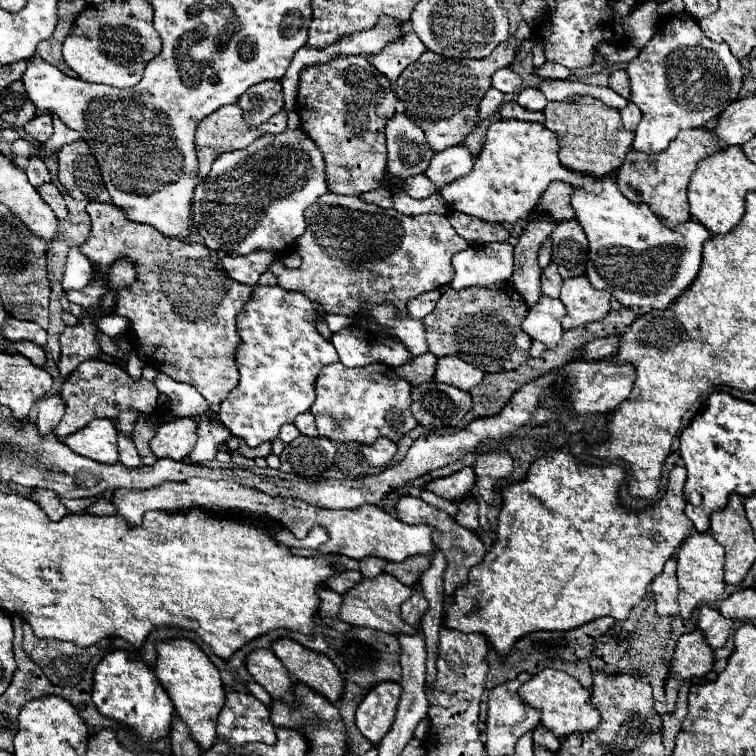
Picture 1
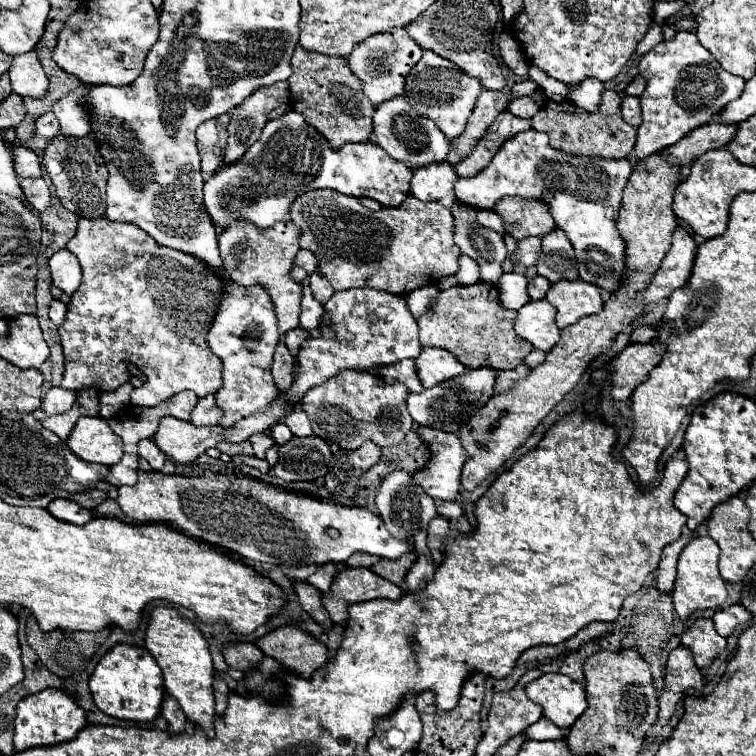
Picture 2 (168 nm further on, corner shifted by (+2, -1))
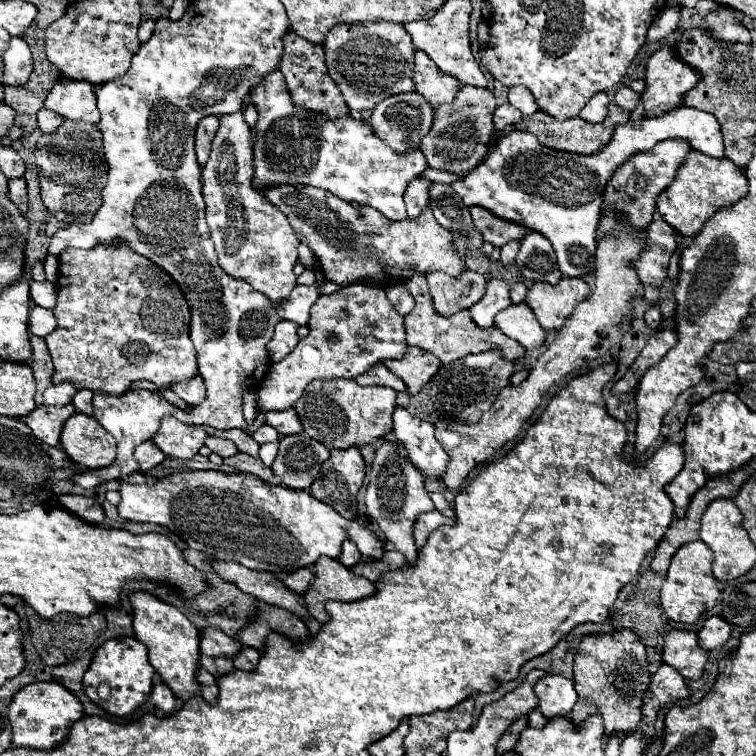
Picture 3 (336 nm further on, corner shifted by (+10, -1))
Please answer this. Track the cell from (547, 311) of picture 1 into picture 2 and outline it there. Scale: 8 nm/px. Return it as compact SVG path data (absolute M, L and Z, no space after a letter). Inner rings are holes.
M532 300L518 310L514 320L514 330L528 340L534 348L548 352L556 346L560 338L560 330L556 326L556 310L546 300Z

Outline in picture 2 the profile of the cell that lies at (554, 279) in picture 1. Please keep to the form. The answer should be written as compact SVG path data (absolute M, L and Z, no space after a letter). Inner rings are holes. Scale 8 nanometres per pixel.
M538 274L534 278L530 278L528 282L528 294L532 300L544 300L546 298L546 292L550 290L550 282L546 278L540 278Z

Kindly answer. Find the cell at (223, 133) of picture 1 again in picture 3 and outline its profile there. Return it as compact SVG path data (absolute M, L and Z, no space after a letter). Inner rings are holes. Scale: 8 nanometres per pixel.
M206 116L198 122L196 126L196 154L198 154L198 164L204 166L210 154L212 140L218 130L218 118L216 116Z

